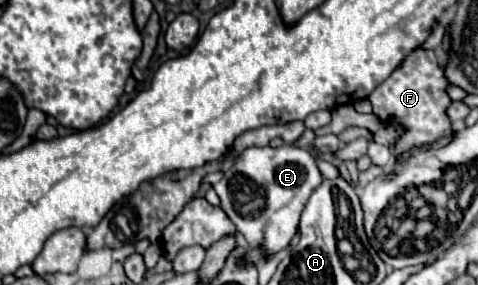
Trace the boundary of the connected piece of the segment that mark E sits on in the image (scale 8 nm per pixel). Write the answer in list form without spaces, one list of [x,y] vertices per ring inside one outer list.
[[[282,145],[278,149],[250,147],[240,153],[236,165],[232,165],[212,187],[220,197],[222,211],[232,219],[246,243],[264,249],[270,259],[286,249],[300,231],[300,213],[304,211],[312,189],[316,189],[322,179],[316,159],[306,149],[292,145]]]

